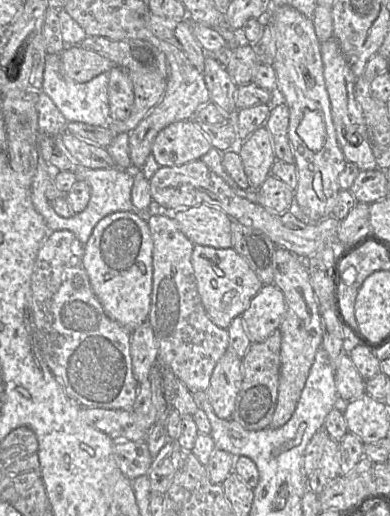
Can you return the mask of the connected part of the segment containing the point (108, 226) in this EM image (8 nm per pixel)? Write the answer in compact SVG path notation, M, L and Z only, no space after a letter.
M135 211L115 212L101 219L84 245L83 265L95 296L111 319L129 331L147 322L152 293L153 241L146 216Z

